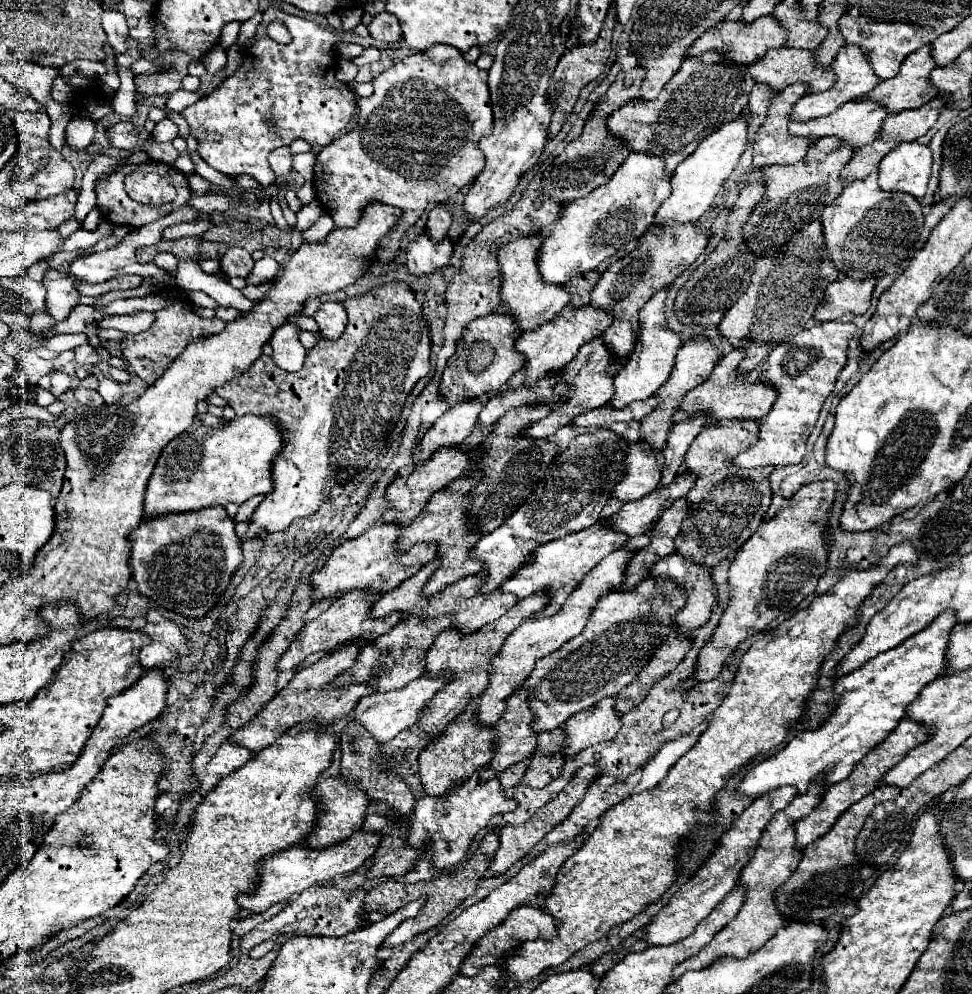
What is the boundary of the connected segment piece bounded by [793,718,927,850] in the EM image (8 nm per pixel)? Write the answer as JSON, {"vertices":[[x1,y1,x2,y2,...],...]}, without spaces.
{"vertices":[[903,718,903,722,899,722,899,726,879,744,875,746,875,750,871,750,871,754,867,754,867,758,863,758,863,762,857,762,855,764,855,770,853,774,849,774,843,782,839,784,833,784,831,788,827,788,823,792,823,798,821,802,813,808,813,812,805,818,799,818,793,828,795,828,795,834,797,834,797,848,799,850,805,850,811,842,815,842,817,838,821,838,823,834,829,832,829,828,835,824,835,820,855,802,859,802,863,796,867,796,869,792,873,792,877,786,879,786,879,780,883,778,883,774,893,768,911,748,919,746,923,740,927,738,927,732,923,726,917,726,915,722]]}

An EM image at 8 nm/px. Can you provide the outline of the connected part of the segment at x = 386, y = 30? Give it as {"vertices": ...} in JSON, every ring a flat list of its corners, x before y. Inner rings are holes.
{"vertices":[[381,12,381,14,373,16,373,20,367,26,367,30,369,30,369,34,373,38,389,42,389,44,397,44,401,40,399,20,393,14,389,14,389,12]]}

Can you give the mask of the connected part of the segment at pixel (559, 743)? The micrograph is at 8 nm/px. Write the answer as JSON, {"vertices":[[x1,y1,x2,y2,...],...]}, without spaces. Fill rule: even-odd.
{"vertices":[[551,730,551,732,539,732,537,734,537,748,535,754,529,758,529,768,523,774,523,782,533,788,547,786,559,772,565,762,561,748,563,748,563,730]]}

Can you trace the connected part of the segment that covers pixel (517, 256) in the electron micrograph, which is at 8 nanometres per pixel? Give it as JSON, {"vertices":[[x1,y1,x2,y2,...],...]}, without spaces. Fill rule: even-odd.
{"vertices":[[537,236,517,238,517,240,501,246,499,252,497,252,497,262,499,262,499,268,501,268,499,296,501,296,501,304,505,304,503,314,513,318,513,322,519,328,521,334,527,332,527,330,537,330,541,324,555,318,559,314,559,310,563,310,565,304,571,298,567,294,565,286,545,284,541,280,541,276,535,268,535,256,537,256,539,244,541,244,541,240]]}

